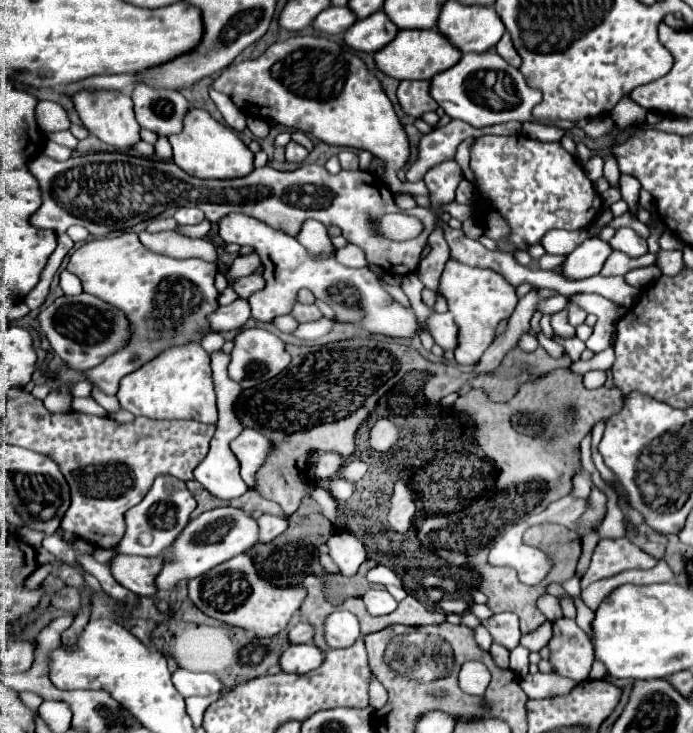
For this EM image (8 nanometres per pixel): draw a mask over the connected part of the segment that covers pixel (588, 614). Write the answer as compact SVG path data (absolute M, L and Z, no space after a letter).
M575 596L575 608L577 608L577 624L585 630L585 632L589 632L589 624L591 624L591 620L593 620L593 610L583 602L583 598L581 596Z

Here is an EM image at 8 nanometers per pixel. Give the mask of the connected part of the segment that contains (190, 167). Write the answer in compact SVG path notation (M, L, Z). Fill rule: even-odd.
M193 108L185 118L185 126L181 134L169 136L173 146L173 162L189 172L189 176L205 178L205 180L231 180L243 178L255 170L253 152L239 140L239 136L229 128L211 118L209 112Z

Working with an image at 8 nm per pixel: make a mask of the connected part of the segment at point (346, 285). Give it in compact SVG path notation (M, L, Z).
M229 214L221 218L219 236L225 242L247 244L253 246L263 262L263 276L267 286L261 292L249 296L251 308L261 308L261 314L289 314L293 300L301 288L309 288L315 298L323 300L337 312L337 322L353 322L353 326L361 326L371 334L381 334L389 338L413 338L421 332L417 316L411 308L395 302L377 282L369 268L347 268L335 262L333 256L313 260L307 250L289 234L279 232L265 222L241 214Z

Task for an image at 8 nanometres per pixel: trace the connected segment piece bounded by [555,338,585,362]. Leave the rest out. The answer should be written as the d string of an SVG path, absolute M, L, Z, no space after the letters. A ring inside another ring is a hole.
M555 338L565 350L567 350L567 354L569 354L569 358L573 360L573 362L577 362L579 358L581 358L581 352L585 350L585 344L579 340L579 338L571 338L571 340L565 340L565 338Z

